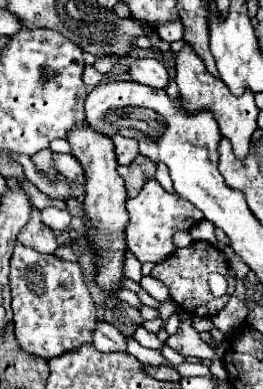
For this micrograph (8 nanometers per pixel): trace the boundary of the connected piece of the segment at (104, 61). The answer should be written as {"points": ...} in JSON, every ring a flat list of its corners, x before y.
{"points":[[101,55,101,57,95,61,95,69,99,69,99,73,107,75,107,73,111,71,111,67,117,65,117,63,119,63,117,57,113,57,113,55]]}

